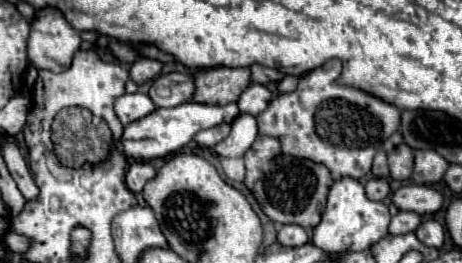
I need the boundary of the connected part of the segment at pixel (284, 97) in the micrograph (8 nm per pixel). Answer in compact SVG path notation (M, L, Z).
M329 60L323 66L315 68L307 76L303 76L297 88L289 94L275 94L269 108L257 114L257 128L259 136L273 136L281 142L281 154L289 154L295 158L307 158L313 162L321 162L331 170L331 178L363 178L371 170L371 162L377 150L381 150L383 142L399 130L399 110L359 88L337 84L335 80L341 74L341 62Z

